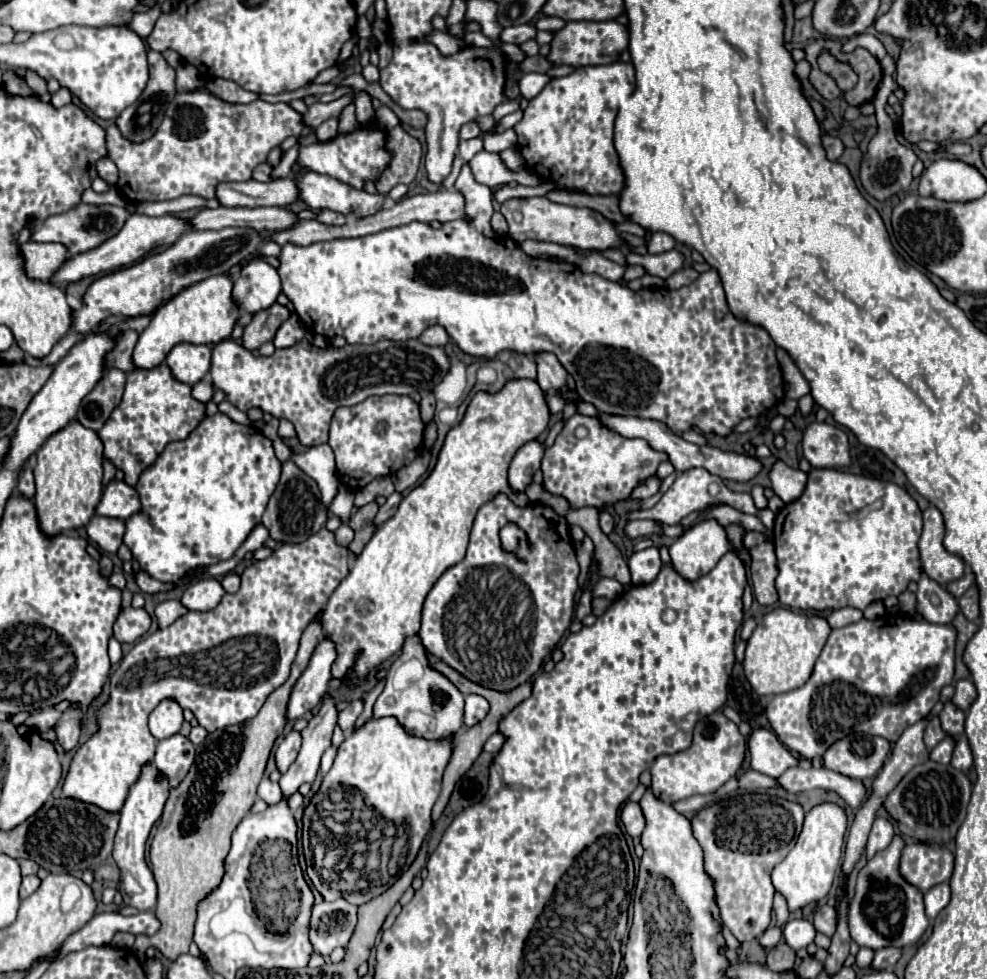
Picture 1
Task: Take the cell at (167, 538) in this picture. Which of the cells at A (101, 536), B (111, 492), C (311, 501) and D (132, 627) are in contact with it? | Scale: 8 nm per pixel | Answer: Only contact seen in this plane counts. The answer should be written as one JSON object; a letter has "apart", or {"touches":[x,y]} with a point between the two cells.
{"A":{"touches":[124,531]},"B":{"touches":[140,504]},"C":{"touches":[272,493]},"D":"apart"}

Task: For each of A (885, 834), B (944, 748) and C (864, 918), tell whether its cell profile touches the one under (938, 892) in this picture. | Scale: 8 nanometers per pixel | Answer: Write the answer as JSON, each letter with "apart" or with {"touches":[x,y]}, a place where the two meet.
{"A":"apart","B":"apart","C":{"touches":[924,909]}}

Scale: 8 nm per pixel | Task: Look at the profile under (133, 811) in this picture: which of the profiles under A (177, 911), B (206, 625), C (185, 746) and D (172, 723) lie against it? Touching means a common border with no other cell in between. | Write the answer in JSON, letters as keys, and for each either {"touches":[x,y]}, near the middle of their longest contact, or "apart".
{"A":{"touches":[156,886]},"B":{"touches":[133,784]},"C":{"touches":[158,776]},"D":"apart"}

